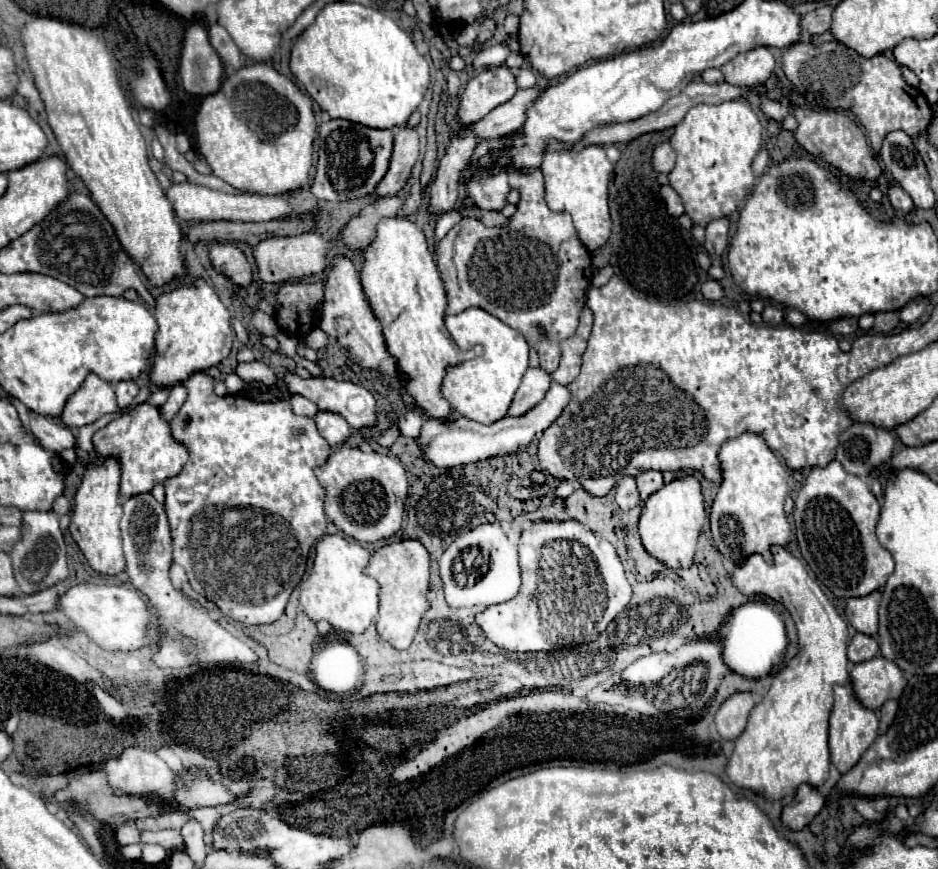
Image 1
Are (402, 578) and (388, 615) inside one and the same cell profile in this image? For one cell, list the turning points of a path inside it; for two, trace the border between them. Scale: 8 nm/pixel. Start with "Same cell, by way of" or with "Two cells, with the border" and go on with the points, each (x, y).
Same cell, by way of (399, 599)

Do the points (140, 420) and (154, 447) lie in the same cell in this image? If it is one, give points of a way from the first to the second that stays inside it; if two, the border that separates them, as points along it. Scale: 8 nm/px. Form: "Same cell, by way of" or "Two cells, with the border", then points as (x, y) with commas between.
Same cell, by way of (141, 444)

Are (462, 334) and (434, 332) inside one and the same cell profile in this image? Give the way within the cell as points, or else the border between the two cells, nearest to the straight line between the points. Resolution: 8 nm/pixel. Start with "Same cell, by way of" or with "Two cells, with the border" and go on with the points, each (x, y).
Two cells, with the border (445, 314), (444, 323), (446, 329), (449, 329), (450, 335), (452, 336), (452, 339), (457, 343), (457, 346), (463, 350), (474, 350)

